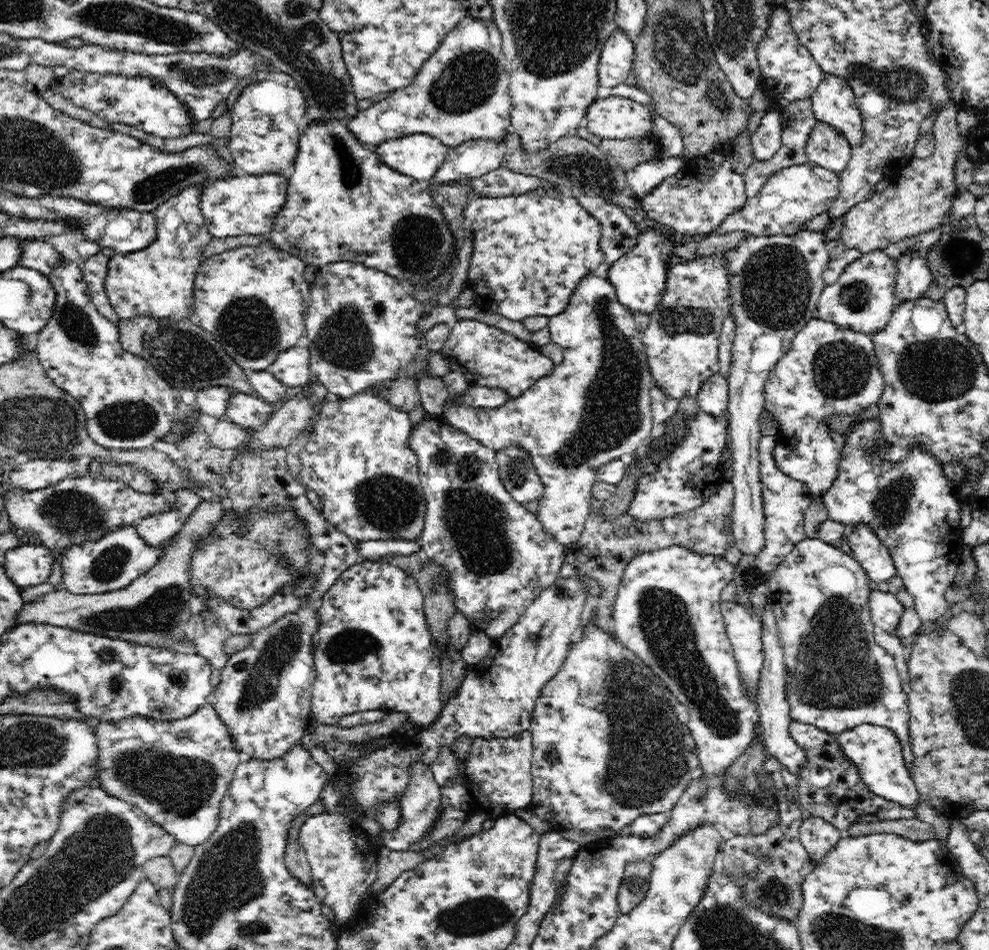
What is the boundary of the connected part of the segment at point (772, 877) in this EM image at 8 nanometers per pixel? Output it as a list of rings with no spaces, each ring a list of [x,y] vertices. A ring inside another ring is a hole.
[[[786,799],[780,803],[780,820],[775,827],[760,836],[734,836],[724,840],[717,869],[725,876],[745,878],[741,888],[742,899],[750,908],[757,908],[765,915],[778,915],[797,924],[803,908],[801,886],[808,874],[816,867],[800,842],[799,828],[802,824],[802,807]],[[759,854],[767,854],[770,863],[765,863]]]

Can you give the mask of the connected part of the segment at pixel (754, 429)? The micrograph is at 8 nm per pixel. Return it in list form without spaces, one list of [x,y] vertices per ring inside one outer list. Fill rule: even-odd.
[[[802,229],[795,235],[744,237],[733,249],[725,253],[728,269],[729,300],[732,301],[731,315],[735,322],[735,337],[731,348],[731,368],[729,383],[728,443],[731,448],[732,478],[734,488],[733,511],[731,514],[731,532],[736,548],[743,554],[756,556],[764,548],[764,524],[762,485],[758,442],[763,437],[760,427],[760,414],[765,410],[765,385],[777,362],[788,352],[793,338],[800,329],[815,316],[817,306],[826,286],[823,279],[830,255],[826,246],[828,241],[824,232]]]

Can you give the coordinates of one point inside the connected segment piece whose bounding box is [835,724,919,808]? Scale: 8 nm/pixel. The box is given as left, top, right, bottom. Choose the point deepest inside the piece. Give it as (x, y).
(877, 751)

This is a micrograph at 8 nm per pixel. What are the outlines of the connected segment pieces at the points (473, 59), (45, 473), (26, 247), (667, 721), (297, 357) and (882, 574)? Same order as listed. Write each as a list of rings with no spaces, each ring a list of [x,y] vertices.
[[[466,14],[465,18],[442,39],[440,46],[424,62],[412,82],[390,93],[386,99],[369,108],[358,111],[345,123],[356,139],[369,147],[376,147],[386,140],[406,135],[428,134],[442,144],[456,146],[472,139],[504,141],[511,131],[510,75],[507,74],[505,56],[502,52],[502,35],[493,20],[477,20]]]
[[[29,460],[14,467],[9,483],[22,492],[38,492],[73,476],[77,467],[72,460]]]
[[[24,239],[20,244],[19,264],[49,275],[60,261],[61,254],[42,239]]]
[[[592,618],[594,624],[590,624],[590,626],[586,626],[586,632],[582,634],[582,640],[580,642],[574,642],[572,646],[570,646],[570,652],[568,652],[568,656],[566,656],[566,660],[564,660],[563,664],[560,666],[560,670],[556,672],[556,676],[552,676],[551,680],[548,681],[544,688],[540,690],[540,696],[537,697],[534,712],[532,714],[532,720],[530,724],[530,734],[532,737],[532,744],[534,745],[533,750],[533,758],[531,764],[531,773],[533,780],[533,794],[532,800],[530,804],[527,806],[526,811],[538,816],[538,818],[544,819],[546,822],[550,823],[550,826],[554,831],[556,830],[579,830],[580,832],[585,832],[586,834],[596,834],[598,830],[604,830],[607,828],[608,830],[614,830],[614,832],[619,832],[624,828],[624,826],[628,826],[638,818],[638,816],[642,816],[644,814],[654,814],[654,813],[668,813],[674,808],[677,800],[680,800],[680,796],[684,794],[685,788],[700,776],[702,772],[695,748],[695,740],[691,735],[690,729],[688,728],[687,722],[689,719],[688,709],[680,702],[676,702],[676,698],[674,695],[667,689],[667,686],[663,683],[663,680],[646,664],[643,663],[642,660],[639,659],[639,656],[635,655],[635,652],[632,652],[630,648],[626,648],[620,641],[616,640],[616,636],[610,633],[604,632],[603,628],[599,627],[599,624],[595,624],[594,618]]]
[[[292,346],[280,352],[267,370],[286,388],[305,388],[309,386],[310,360],[311,352],[308,347]]]
[[[858,523],[844,545],[872,582],[888,582],[897,575],[891,552],[866,524]]]

